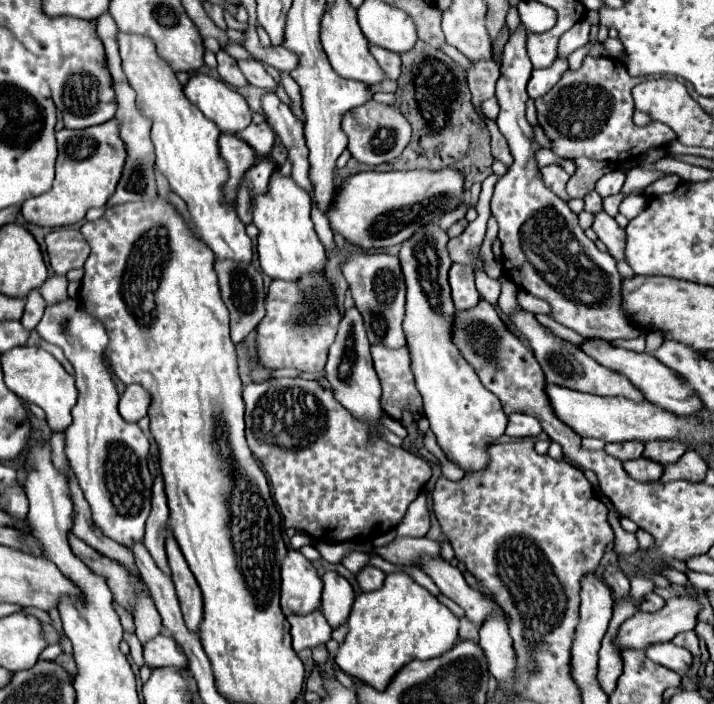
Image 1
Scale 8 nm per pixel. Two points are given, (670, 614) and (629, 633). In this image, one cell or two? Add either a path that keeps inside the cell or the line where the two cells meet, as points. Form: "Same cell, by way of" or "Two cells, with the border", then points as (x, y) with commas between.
Same cell, by way of (651, 630)

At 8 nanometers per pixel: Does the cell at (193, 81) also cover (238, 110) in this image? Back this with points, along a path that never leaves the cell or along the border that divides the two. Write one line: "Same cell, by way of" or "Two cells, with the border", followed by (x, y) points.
Same cell, by way of (225, 92)

